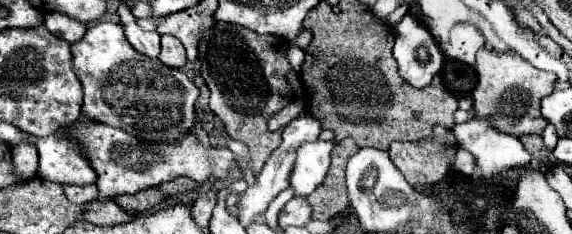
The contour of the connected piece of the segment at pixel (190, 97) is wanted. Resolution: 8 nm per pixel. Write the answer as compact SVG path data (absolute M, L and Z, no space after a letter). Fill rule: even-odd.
M99 22L91 26L79 42L71 44L71 54L73 70L77 72L77 78L83 84L85 92L85 102L81 110L83 118L123 128L125 132L147 142L175 140L193 128L193 106L199 96L199 88L179 68L169 68L159 60L151 60L131 48L123 34L123 24Z

